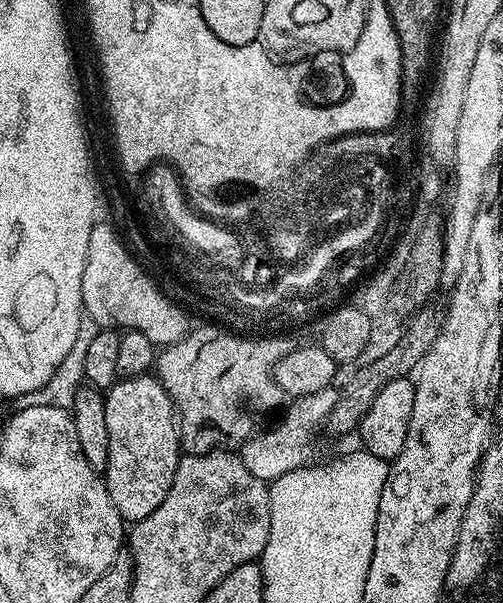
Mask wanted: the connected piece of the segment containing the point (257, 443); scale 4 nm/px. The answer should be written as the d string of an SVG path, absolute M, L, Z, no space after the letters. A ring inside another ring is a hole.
M330 387L323 391L315 391L315 395L296 398L289 410L284 410L285 418L274 429L266 428L249 438L240 446L241 462L255 475L255 479L271 483L279 479L279 475L287 475L287 471L300 469L302 465L310 464L313 453L313 436L328 422L331 407L335 407L338 390Z

